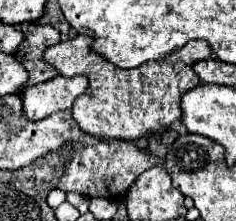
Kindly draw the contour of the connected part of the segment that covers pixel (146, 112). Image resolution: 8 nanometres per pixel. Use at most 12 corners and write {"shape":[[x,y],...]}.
{"shape":[[92,37],[44,59],[84,73],[72,115],[86,133],[142,139],[180,121],[182,95],[212,57],[188,41],[160,61],[112,67]]}

